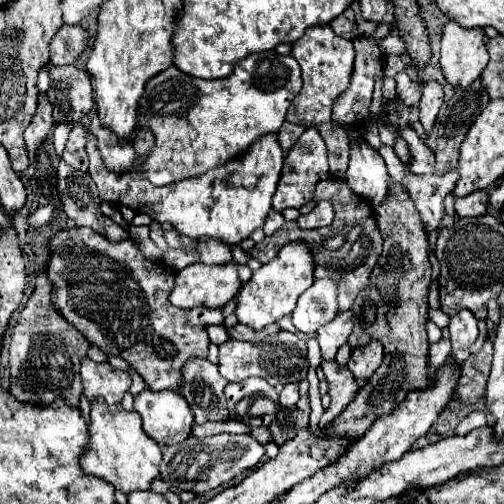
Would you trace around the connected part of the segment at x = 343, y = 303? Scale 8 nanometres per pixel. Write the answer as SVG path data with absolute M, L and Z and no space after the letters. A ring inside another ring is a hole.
M329 177L317 183L317 191L313 197L313 205L321 199L329 199L335 207L335 219L329 227L317 229L317 231L299 231L299 229L287 229L287 241L293 239L305 239L311 243L313 259L317 263L315 267L315 277L331 277L339 285L339 309L351 309L357 295L369 285L369 275L381 255L383 247L383 237L379 233L375 213L371 211L371 205L355 195L349 187L347 181L339 177ZM331 245L339 245L331 249Z

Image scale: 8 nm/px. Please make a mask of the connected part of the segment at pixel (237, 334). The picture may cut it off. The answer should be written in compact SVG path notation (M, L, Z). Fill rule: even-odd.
M240 323L235 325L233 329L227 329L227 333L229 333L229 337L233 337L233 339L237 339L237 341L246 341L246 342L254 342L261 341L261 339L265 339L265 337L269 337L269 335L277 335L277 331L279 331L279 325L269 325L269 327L263 327L261 331L254 331Z

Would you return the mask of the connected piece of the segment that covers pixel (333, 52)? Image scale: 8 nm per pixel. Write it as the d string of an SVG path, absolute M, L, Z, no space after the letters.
M315 25L305 31L301 39L291 45L291 55L297 59L303 77L303 89L287 111L287 121L313 127L323 121L331 121L331 105L345 87L349 87L349 75L353 71L353 45L347 39L333 35L329 25Z

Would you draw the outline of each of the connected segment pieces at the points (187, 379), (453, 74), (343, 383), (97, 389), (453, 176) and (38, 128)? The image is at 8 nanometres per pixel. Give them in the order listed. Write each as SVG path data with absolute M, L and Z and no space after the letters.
M191 359L183 365L181 371L181 395L187 399L195 415L195 423L199 425L227 419L223 395L227 379L219 375L217 365L213 365L209 359Z
M455 21L443 25L441 69L453 87L469 87L489 61L483 29L463 29Z
M321 361L321 369L329 381L331 407L321 415L319 427L327 427L337 415L345 411L345 407L357 397L359 385L347 367L341 367L337 361Z
M87 357L81 361L81 381L89 401L103 397L109 405L115 405L121 403L125 391L129 389L131 375L127 371L113 369L109 363L95 363Z
M381 145L379 153L383 161L387 163L387 171L393 181L403 181L407 185L407 191L411 193L411 199L421 213L421 219L427 227L427 231L435 231L443 219L443 201L445 197L455 189L459 181L457 167L451 169L445 175L413 175L409 167L405 167L399 157L395 155L393 147Z
M43 95L43 97L39 97L39 105L37 105L37 113L33 117L33 123L25 131L25 147L29 151L29 161L31 163L35 163L37 149L49 139L51 127L53 127L51 103L49 103L47 95Z

